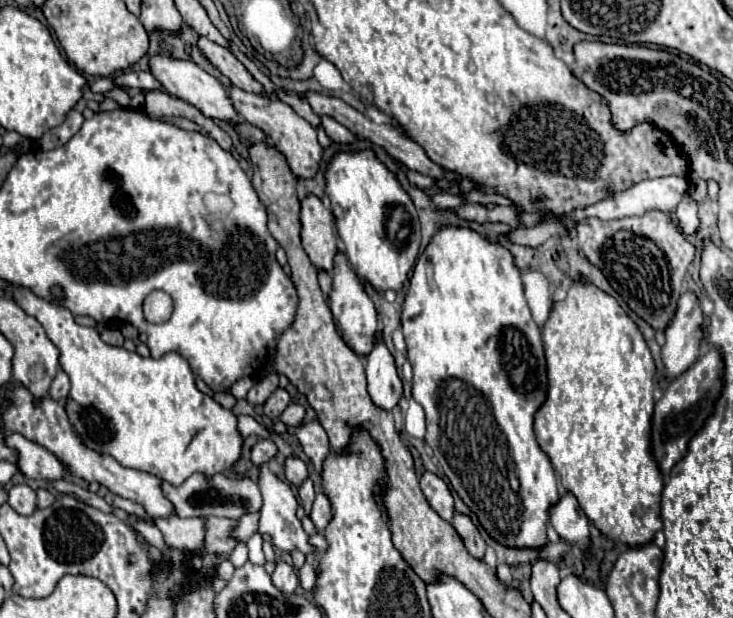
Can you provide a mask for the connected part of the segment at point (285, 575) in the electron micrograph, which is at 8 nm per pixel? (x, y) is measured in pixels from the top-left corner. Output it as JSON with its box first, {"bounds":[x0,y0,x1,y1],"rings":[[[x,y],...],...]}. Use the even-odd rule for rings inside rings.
{"bounds":[272,563,298,593],"rings":[[[276,563],[276,571],[272,575],[272,583],[286,593],[294,593],[294,589],[298,587],[298,577],[296,571],[288,565],[288,563]]]}

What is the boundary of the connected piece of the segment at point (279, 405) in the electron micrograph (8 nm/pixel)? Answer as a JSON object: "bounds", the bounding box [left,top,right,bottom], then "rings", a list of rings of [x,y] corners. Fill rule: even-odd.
{"bounds":[264,389,290,421],"rings":[[[276,389],[276,391],[268,397],[268,401],[264,403],[264,415],[274,421],[274,419],[278,419],[278,417],[282,415],[282,411],[288,407],[288,403],[290,403],[288,393],[286,393],[284,389]]]}

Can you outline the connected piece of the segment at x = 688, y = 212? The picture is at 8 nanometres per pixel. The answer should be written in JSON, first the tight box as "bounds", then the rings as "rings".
{"bounds":[676,197,698,235],"rings":[[[691,197],[683,199],[676,207],[676,217],[684,235],[694,235],[698,232],[698,204]]]}

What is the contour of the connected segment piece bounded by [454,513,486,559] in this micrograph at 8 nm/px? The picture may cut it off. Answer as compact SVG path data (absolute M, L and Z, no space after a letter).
M454 513L454 529L458 531L458 535L462 537L468 553L476 559L484 559L486 553L486 543L480 537L476 525L470 521L470 517L462 515L462 513Z

